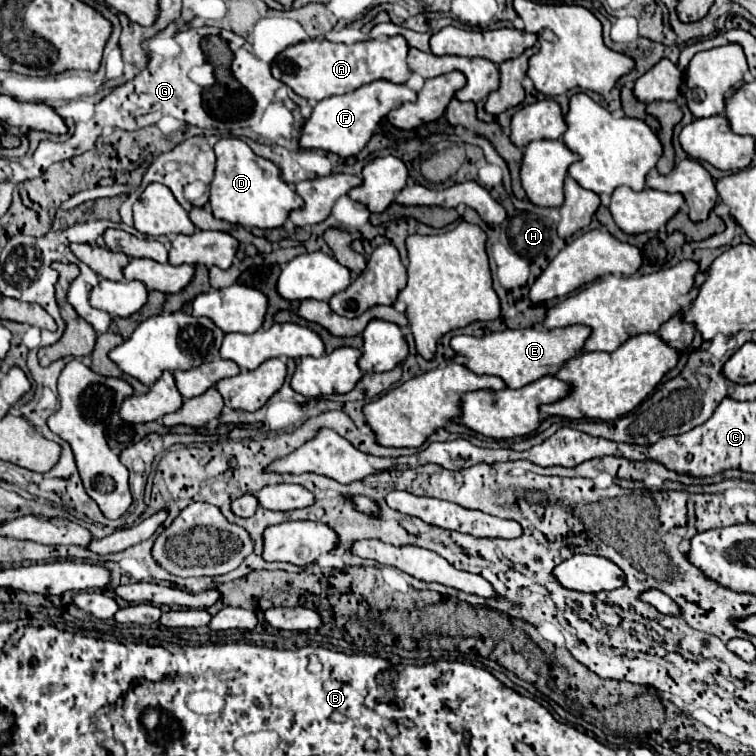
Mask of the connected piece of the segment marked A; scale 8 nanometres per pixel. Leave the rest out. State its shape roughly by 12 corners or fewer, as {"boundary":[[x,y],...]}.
{"boundary":[[401,35],[309,39],[283,49],[275,79],[309,101],[411,73]]}

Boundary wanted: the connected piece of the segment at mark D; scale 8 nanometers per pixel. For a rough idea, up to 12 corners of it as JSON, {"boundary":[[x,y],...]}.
{"boundary":[[235,137],[215,143],[217,219],[283,227],[303,199]]}

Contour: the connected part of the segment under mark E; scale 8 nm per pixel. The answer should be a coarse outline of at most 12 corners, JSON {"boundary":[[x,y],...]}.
{"boundary":[[587,325],[457,335],[477,375],[521,389],[583,353]]}

